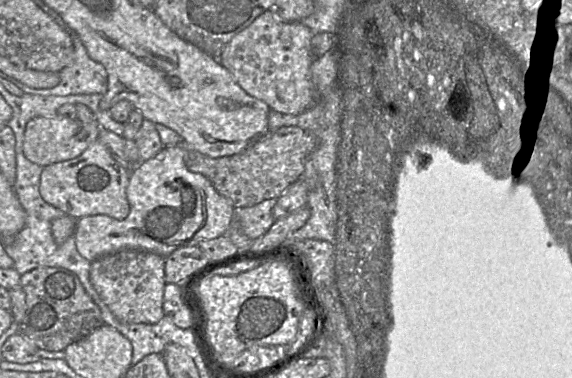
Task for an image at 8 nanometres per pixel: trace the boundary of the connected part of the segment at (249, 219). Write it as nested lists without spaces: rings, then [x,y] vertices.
[[[270,198],[253,206],[235,208],[234,216],[241,232],[251,239],[257,239],[265,234],[275,221],[275,204],[276,198]]]

